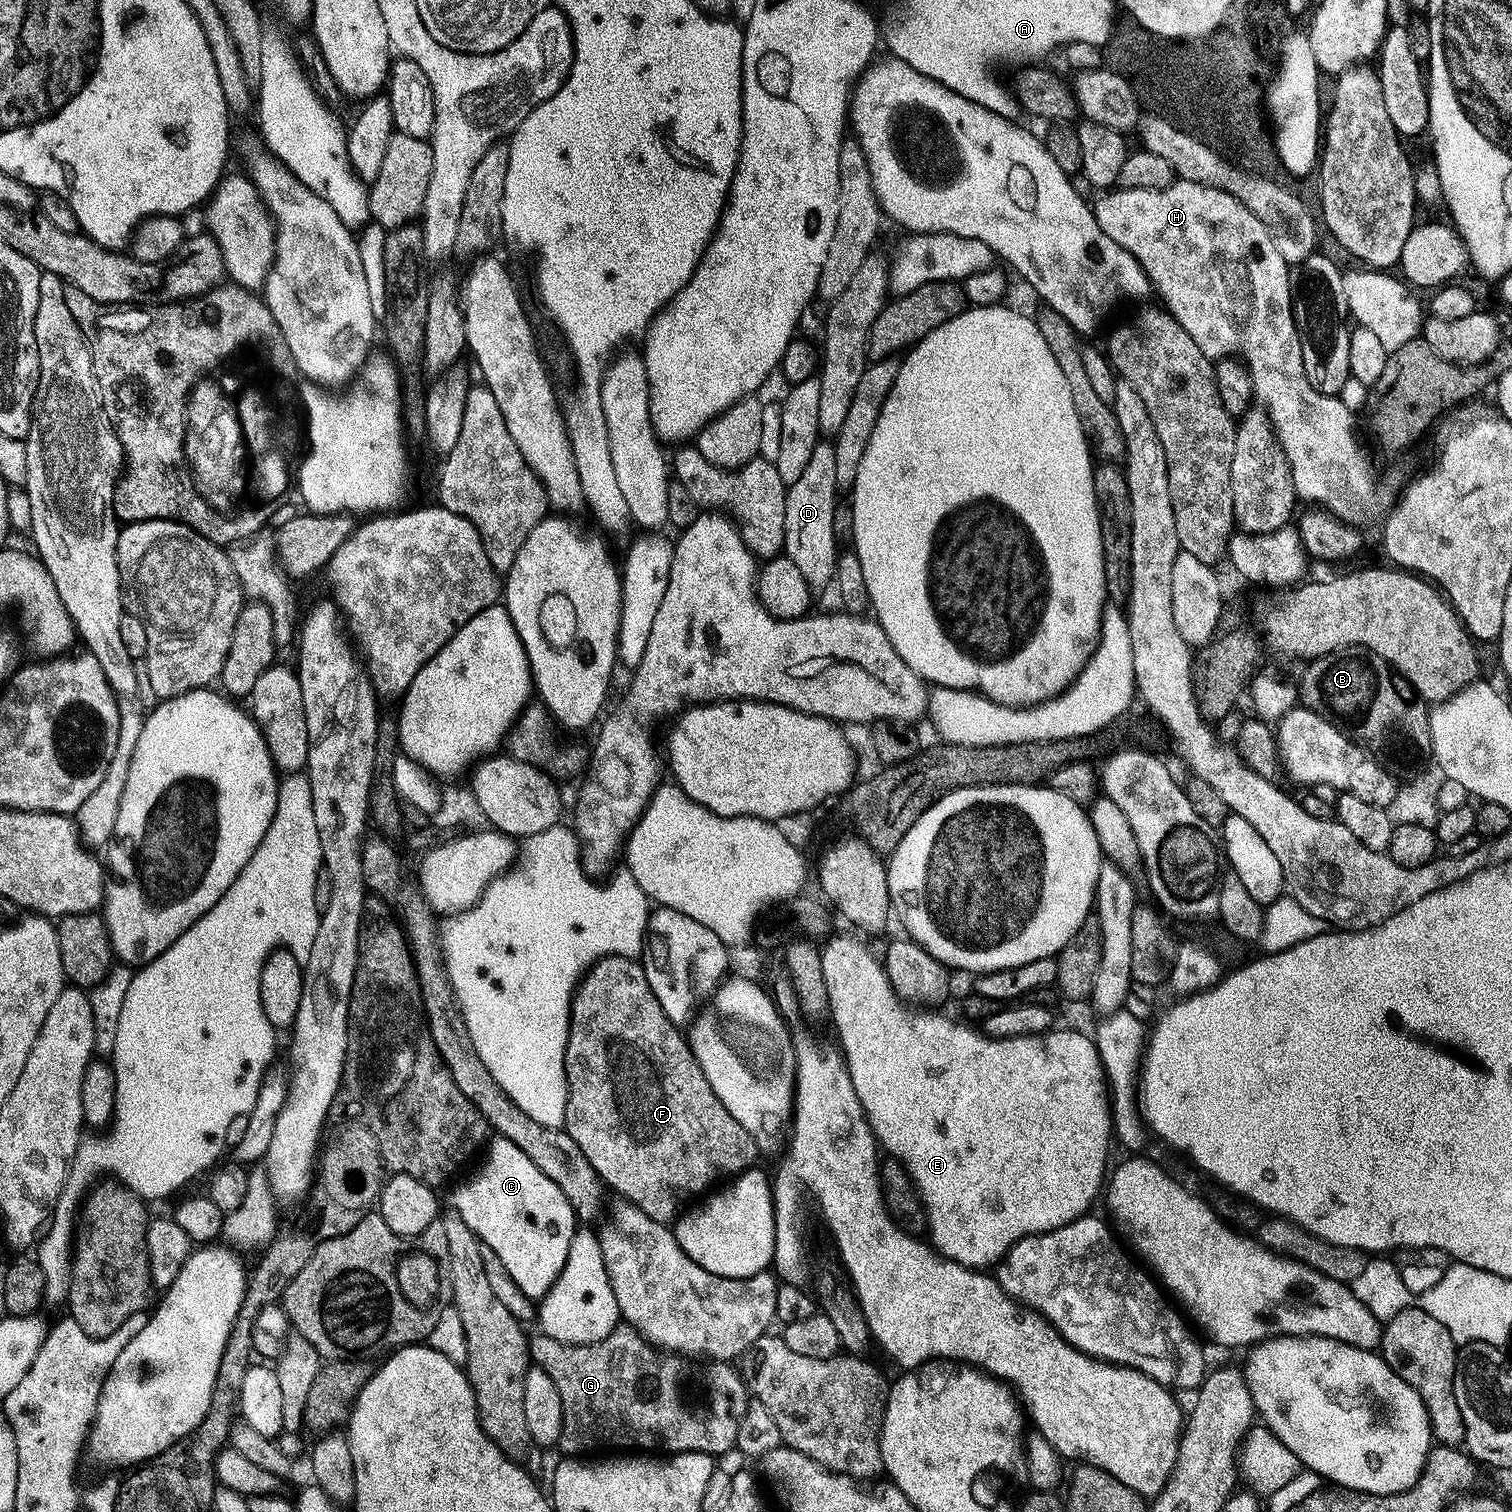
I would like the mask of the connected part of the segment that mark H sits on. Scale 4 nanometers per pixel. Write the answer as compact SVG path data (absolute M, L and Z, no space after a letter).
M1177 179L1162 190L1125 188L1123 190L1108 190L1101 196L1104 196L1100 200L1101 206L1104 207L1104 216L1102 212L1104 232L1110 234L1110 238L1114 238L1114 242L1119 244L1125 246L1136 244L1136 248L1134 247L1136 261L1142 266L1144 273L1148 275L1148 280L1152 283L1155 295L1158 294L1164 299L1162 304L1166 311L1179 322L1182 330L1186 330L1186 334L1190 334L1190 338L1194 338L1194 342L1198 342L1198 350L1202 350L1202 354L1206 354L1206 358L1213 362L1235 353L1250 370L1253 397L1258 401L1259 407L1267 412L1272 429L1275 430L1278 442L1286 454L1288 465L1292 471L1292 481L1294 482L1294 490L1297 497L1301 501L1309 500L1307 502L1309 505L1323 508L1331 516L1335 516L1337 520L1349 526L1372 524L1375 520L1377 522L1383 521L1388 513L1392 511L1402 484L1399 484L1392 476L1384 476L1380 480L1380 488L1376 488L1376 472L1372 469L1372 464L1368 461L1368 456L1364 453L1364 448L1360 445L1359 438L1356 437L1357 417L1350 410L1346 410L1346 406L1342 406L1339 396L1327 396L1318 390L1314 390L1314 386L1310 386L1310 382L1306 378L1306 370L1302 366L1300 334L1296 331L1296 323L1292 313L1292 291L1290 290L1290 278L1288 277L1290 265L1283 260L1281 254L1278 254L1277 247L1271 242L1267 227L1238 198L1232 197L1228 192L1224 192L1220 188L1200 184L1198 181Z

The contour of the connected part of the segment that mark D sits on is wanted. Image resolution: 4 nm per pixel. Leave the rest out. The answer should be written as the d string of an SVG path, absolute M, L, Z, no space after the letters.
M821 442L814 446L814 454L810 454L810 462L806 462L806 470L802 470L802 475L798 478L798 482L787 485L788 493L786 494L786 530L784 531L784 547L783 555L790 558L790 562L794 562L794 566L798 566L798 570L802 570L802 578L806 578L806 582L814 590L820 590L833 583L836 574L836 557L838 555L838 545L834 538L834 510L838 503L838 485L836 483L836 475L834 474L834 443Z

